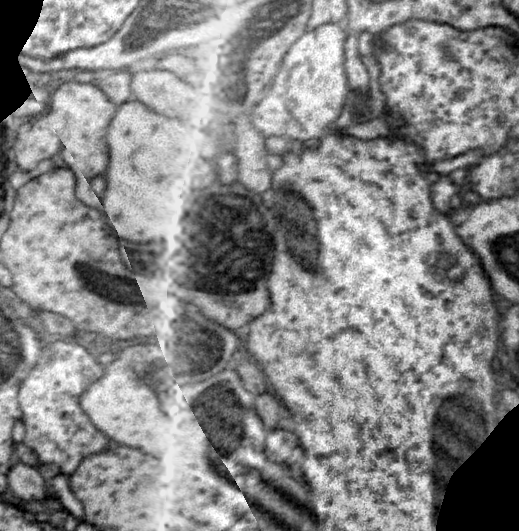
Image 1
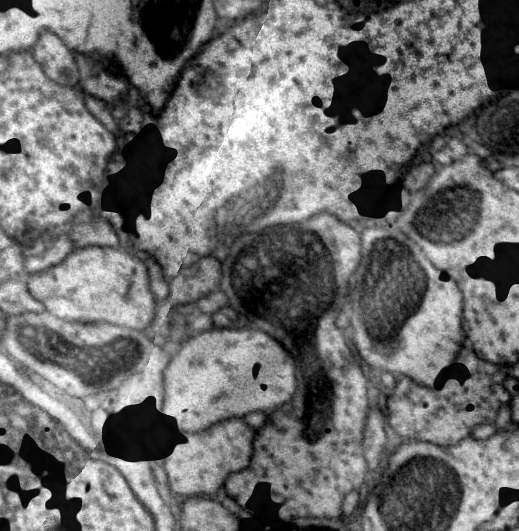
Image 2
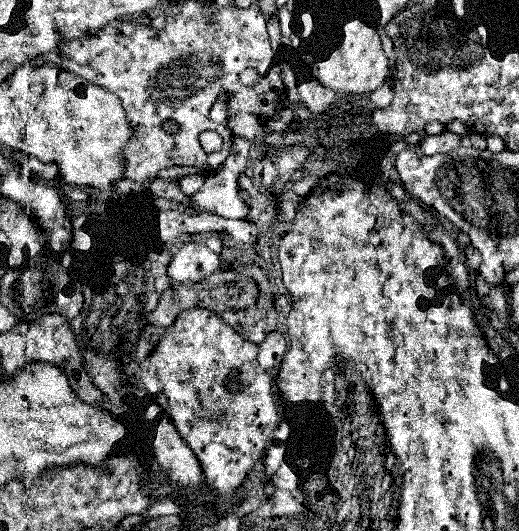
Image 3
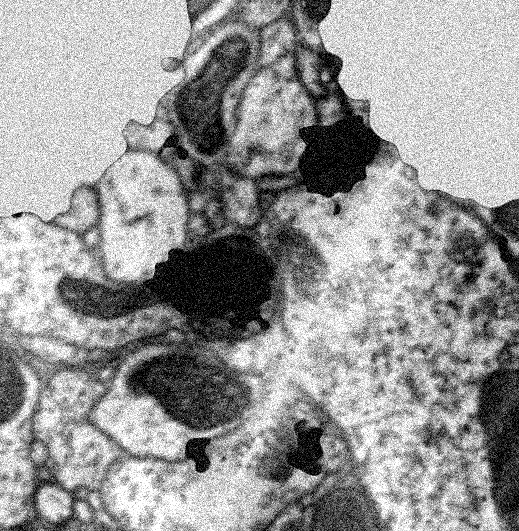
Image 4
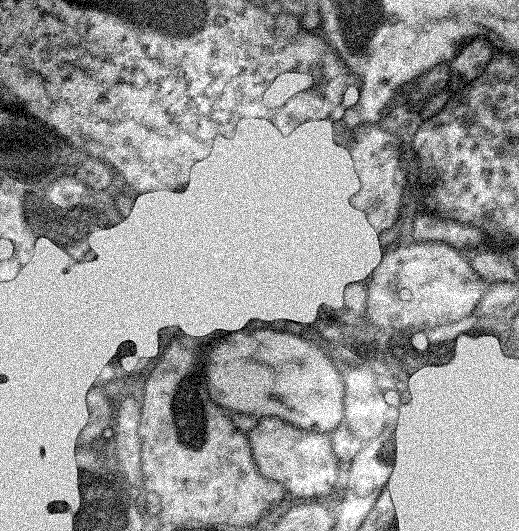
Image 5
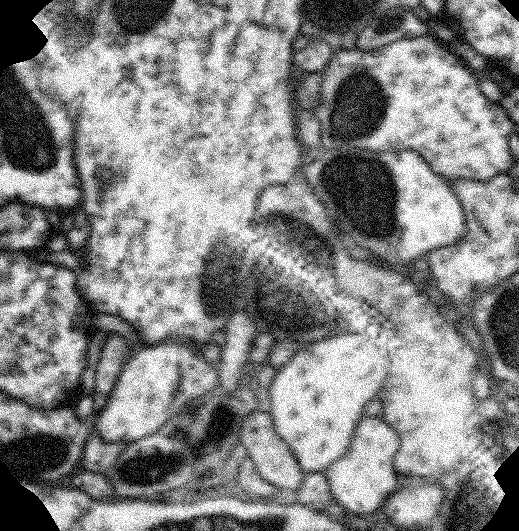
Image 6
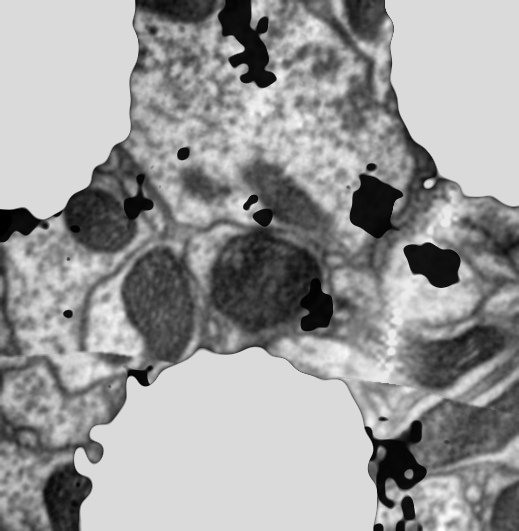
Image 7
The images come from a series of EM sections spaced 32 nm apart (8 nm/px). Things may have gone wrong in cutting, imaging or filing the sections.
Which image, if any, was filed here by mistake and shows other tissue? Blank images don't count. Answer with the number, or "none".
3

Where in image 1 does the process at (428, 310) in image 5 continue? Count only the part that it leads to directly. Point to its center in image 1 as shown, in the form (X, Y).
(310, 90)

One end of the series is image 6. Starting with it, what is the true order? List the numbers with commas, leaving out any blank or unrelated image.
6, 1, 2, 4, 7, 5

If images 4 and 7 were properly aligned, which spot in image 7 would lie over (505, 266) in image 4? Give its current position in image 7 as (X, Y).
(318, 21)

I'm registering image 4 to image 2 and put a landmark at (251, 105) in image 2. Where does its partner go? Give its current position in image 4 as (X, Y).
(410, 268)

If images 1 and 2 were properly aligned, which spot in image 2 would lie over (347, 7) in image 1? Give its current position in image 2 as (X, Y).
(4, 279)

